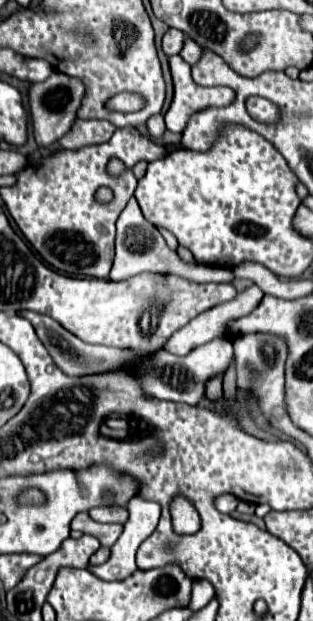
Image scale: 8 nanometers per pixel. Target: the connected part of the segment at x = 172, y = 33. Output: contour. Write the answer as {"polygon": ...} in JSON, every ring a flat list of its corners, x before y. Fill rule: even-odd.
{"polygon":[[168,29,162,37,162,51,167,56,172,56,180,53,182,49,182,37,184,34,178,29]]}

